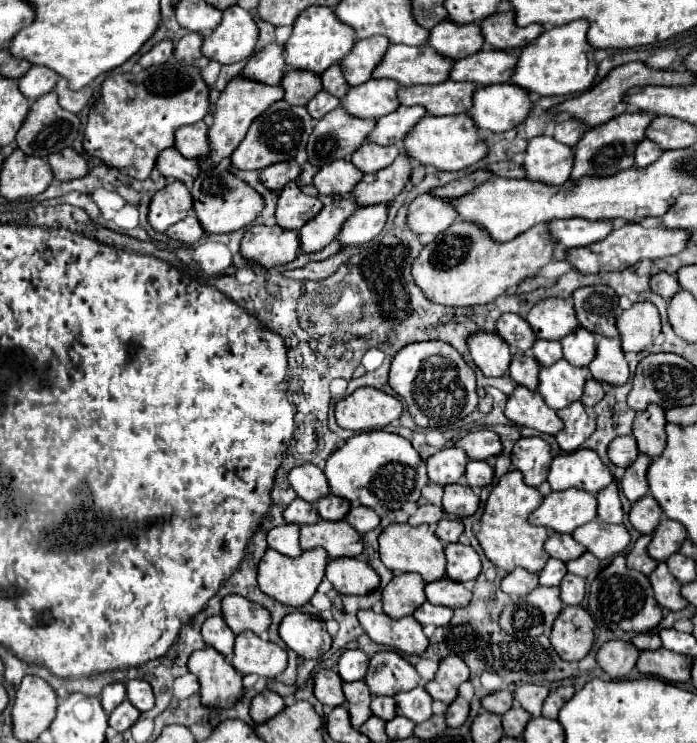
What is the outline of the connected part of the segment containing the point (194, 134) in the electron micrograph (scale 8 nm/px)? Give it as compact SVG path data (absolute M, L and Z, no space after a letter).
M205 122L179 128L175 132L175 148L185 158L207 158L211 152L209 128Z

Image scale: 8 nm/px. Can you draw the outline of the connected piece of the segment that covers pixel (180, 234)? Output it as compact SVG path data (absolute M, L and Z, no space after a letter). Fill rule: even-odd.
M191 212L185 220L173 224L165 234L169 238L173 236L173 238L177 238L181 242L195 244L195 242L199 242L205 236L205 230L201 230L201 224L197 224L197 216L193 216L193 212Z

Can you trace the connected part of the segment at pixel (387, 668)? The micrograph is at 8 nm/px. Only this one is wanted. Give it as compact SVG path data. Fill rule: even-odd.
M381 650L371 656L363 680L373 696L395 696L401 690L411 690L419 686L417 670L393 650Z

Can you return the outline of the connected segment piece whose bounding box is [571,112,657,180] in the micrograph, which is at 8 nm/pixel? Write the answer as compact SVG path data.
M625 112L609 120L607 124L595 126L585 132L585 136L575 146L575 166L571 172L571 180L577 180L581 176L611 176L619 170L635 166L633 152L637 144L645 138L645 130L653 122L653 118L657 116L649 112Z

